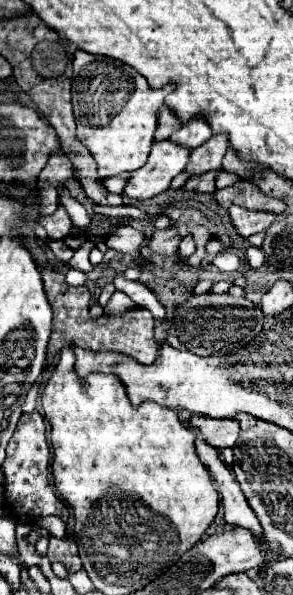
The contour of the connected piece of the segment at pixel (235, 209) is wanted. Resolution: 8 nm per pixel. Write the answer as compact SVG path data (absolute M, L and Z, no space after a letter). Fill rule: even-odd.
M232 204L230 206L230 218L232 218L238 234L250 236L256 232L264 232L276 220L276 214L272 214L272 212L250 212L244 206Z

